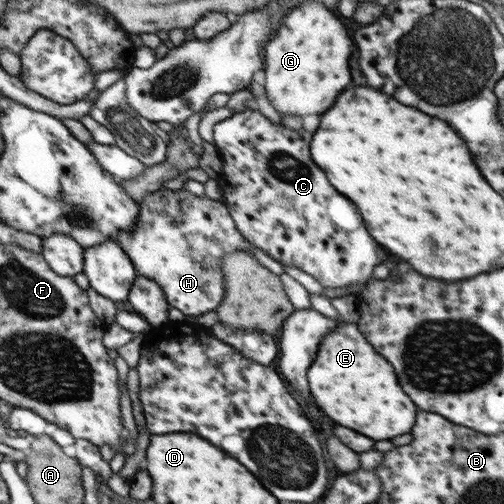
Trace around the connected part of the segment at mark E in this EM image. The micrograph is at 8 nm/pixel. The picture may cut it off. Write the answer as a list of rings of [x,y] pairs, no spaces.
[[[340,322],[321,340],[318,356],[307,370],[307,376],[316,404],[334,422],[372,440],[390,440],[408,434],[416,422],[418,408],[402,392],[394,368],[374,352],[357,323]]]

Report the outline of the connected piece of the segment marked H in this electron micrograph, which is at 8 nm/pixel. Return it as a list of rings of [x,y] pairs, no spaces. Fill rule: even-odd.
[[[185,190],[156,191],[139,204],[138,222],[132,231],[118,233],[118,245],[132,261],[137,274],[159,284],[169,306],[185,316],[216,311],[225,297],[222,258],[236,251],[253,252],[237,230],[224,202],[199,198]]]

